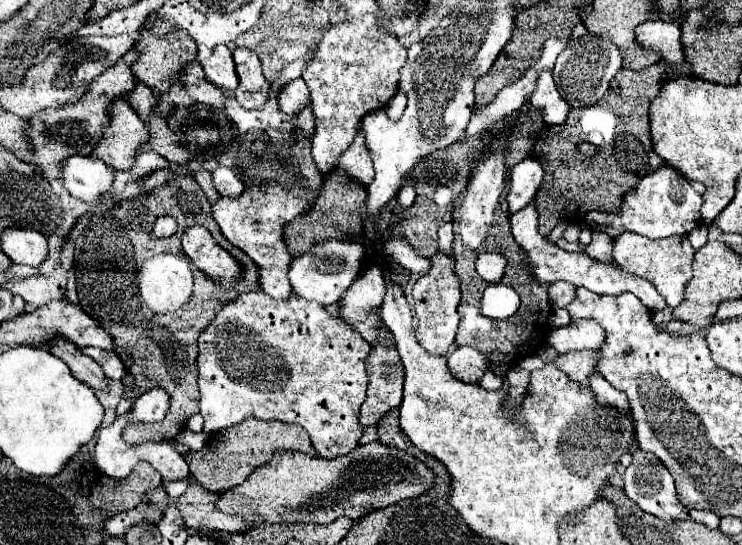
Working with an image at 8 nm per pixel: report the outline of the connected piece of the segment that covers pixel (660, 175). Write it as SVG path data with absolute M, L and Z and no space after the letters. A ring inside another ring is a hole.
M664 166L662 170L656 170L640 180L636 190L632 190L632 194L626 196L626 204L622 204L618 214L592 212L586 216L586 226L604 230L612 238L616 238L626 230L650 238L688 234L692 228L700 226L700 206L702 206L702 196L690 188L688 180L682 174L678 174L674 168Z

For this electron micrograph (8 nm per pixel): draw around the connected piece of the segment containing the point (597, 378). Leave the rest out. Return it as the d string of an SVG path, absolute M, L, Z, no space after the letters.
M594 374L594 376L590 378L590 382L592 382L592 390L594 390L594 394L596 394L596 400L598 400L600 404L612 406L614 410L620 410L620 412L624 412L624 414L630 416L628 398L626 398L624 392L616 390L616 388L614 388L612 384L608 384L600 374Z

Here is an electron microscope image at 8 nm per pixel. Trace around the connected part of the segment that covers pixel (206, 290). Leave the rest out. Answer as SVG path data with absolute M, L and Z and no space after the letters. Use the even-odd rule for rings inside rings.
M184 172L178 176L178 180L170 180L168 184L164 184L162 188L158 188L156 192L152 194L142 194L138 196L136 200L132 202L122 202L118 208L112 208L112 210L104 210L104 212L96 212L90 220L90 224L80 232L78 240L76 240L76 254L74 254L74 272L76 272L76 282L78 282L78 298L80 298L80 308L90 314L92 318L96 318L100 322L100 326L104 326L112 336L114 336L114 342L116 342L116 352L118 356L122 358L126 370L134 376L136 380L136 388L134 390L128 390L124 388L126 396L130 396L132 400L136 396L140 396L144 390L150 390L154 386L162 386L168 394L170 394L170 412L166 414L166 418L162 422L156 422L156 424L128 424L122 432L122 438L124 442L132 444L132 446L138 446L138 444L148 444L148 442L166 442L166 440L172 440L176 438L182 430L184 430L184 424L190 416L198 414L200 412L200 390L198 390L198 366L196 366L196 358L198 358L198 338L200 334L204 332L204 328L216 318L216 314L220 312L220 308L226 304L226 302L232 302L238 294L242 292L258 292L262 290L260 288L260 266L256 266L248 254L240 252L236 246L232 246L220 232L220 228L216 226L216 220L212 218L212 206L210 202L206 200L206 194L202 192L202 188L196 184L196 180ZM162 216L172 216L176 222L178 222L178 232L170 238L154 238L152 230L154 228L154 220L162 218ZM188 226L204 226L210 230L210 234L214 236L214 240L218 240L218 244L222 248L226 248L244 268L248 268L248 274L244 274L244 282L238 284L234 290L230 292L222 292L220 286L216 282L212 282L210 278L206 278L198 268L192 266L194 270L194 290L192 290L192 296L188 296L188 300L182 300L178 306L176 306L176 300L174 300L174 306L170 304L170 294L168 300L164 298L164 302L156 302L156 292L158 292L158 264L154 262L158 254L182 254L182 242L180 242L180 236L182 236L182 230L188 228Z

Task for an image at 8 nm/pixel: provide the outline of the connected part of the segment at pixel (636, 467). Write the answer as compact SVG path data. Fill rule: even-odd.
M636 436L632 438L632 462L624 472L624 492L630 500L634 500L644 512L650 512L662 520L694 520L700 522L708 528L718 528L720 518L712 512L704 512L704 510L690 510L686 506L680 506L680 500L676 498L676 490L674 490L674 482L672 482L672 474L668 472L668 468L654 456L654 454L646 454L644 450L640 450L636 446Z

